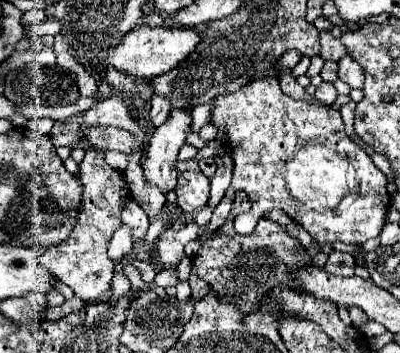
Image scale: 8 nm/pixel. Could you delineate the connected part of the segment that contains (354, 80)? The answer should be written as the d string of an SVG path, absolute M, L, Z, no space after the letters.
M344 55L340 59L340 81L350 85L352 89L362 89L362 83L364 83L362 67L358 63L354 63L354 59L348 55Z

